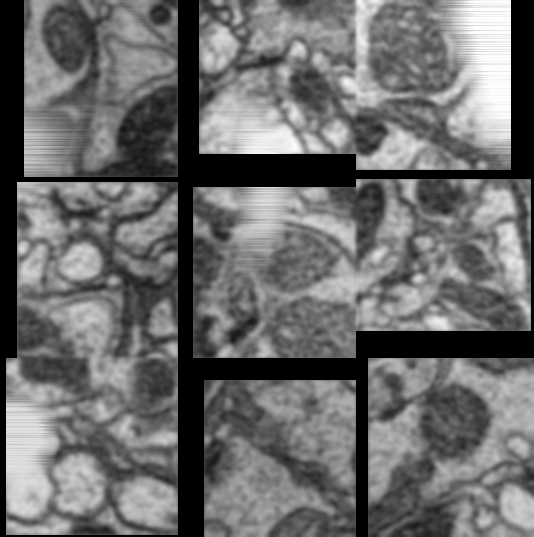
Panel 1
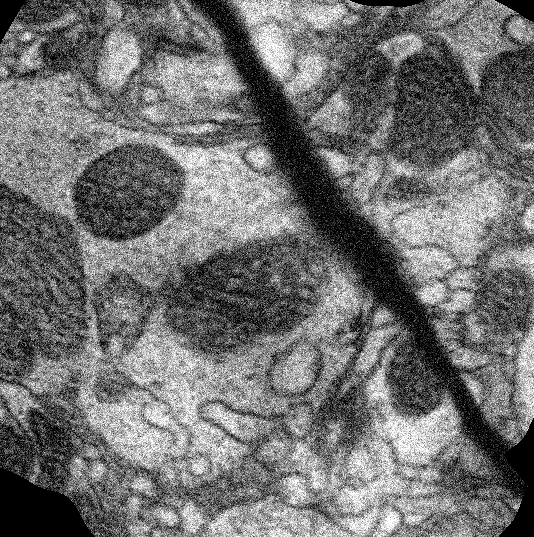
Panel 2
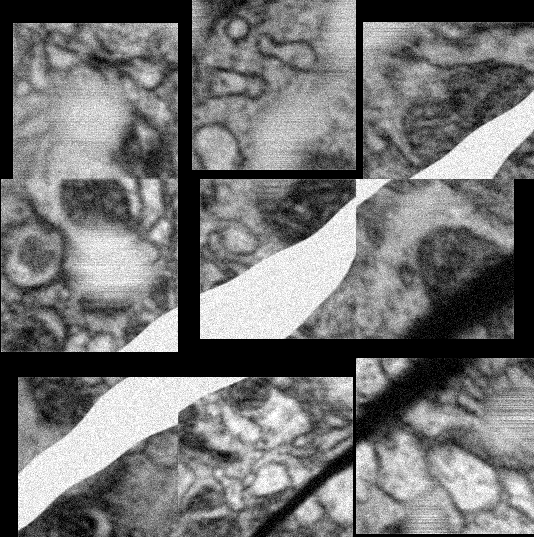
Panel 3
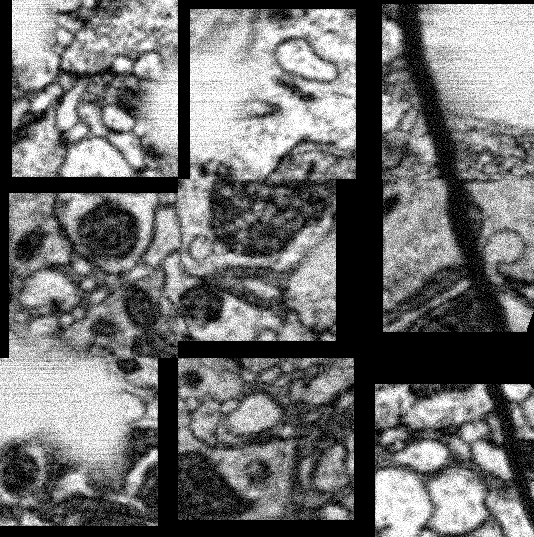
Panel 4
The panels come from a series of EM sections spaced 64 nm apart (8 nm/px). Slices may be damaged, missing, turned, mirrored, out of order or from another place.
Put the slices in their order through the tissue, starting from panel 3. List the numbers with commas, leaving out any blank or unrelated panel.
3, 2, 4, 1

